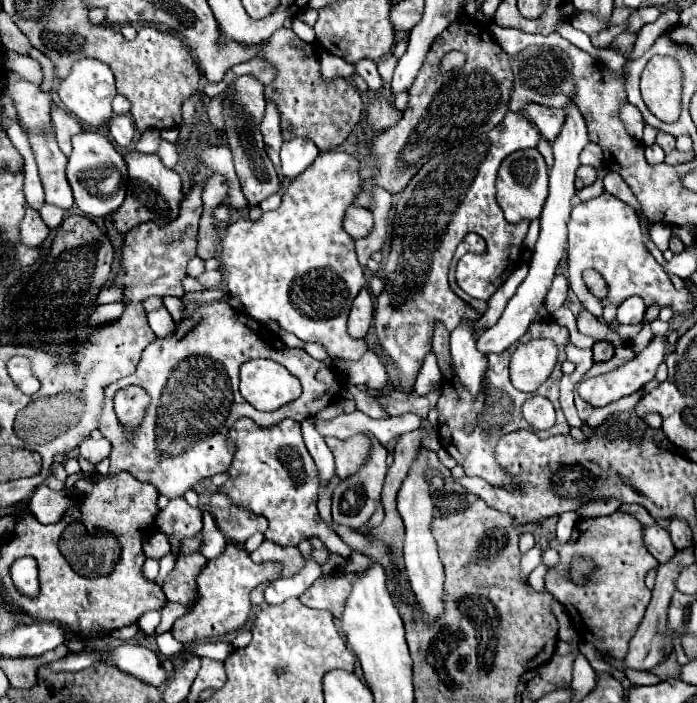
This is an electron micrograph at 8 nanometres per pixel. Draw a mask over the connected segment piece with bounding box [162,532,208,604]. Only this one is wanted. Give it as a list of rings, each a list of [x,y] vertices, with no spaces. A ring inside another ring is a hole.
[[[202,532],[184,538],[180,542],[180,556],[176,562],[176,568],[170,572],[170,576],[164,582],[164,594],[170,602],[182,602],[182,604],[194,604],[198,598],[198,584],[196,578],[200,574],[200,570],[204,570],[206,566],[206,558],[200,552],[202,546]]]

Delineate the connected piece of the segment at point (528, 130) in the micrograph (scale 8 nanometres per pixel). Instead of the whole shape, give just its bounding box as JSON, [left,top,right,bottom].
[374,112,540,394]

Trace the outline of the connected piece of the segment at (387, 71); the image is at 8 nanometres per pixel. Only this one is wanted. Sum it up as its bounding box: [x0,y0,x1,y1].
[378,56,398,82]

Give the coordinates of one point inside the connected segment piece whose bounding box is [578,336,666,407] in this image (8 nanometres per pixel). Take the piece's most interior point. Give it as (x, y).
(600, 390)

